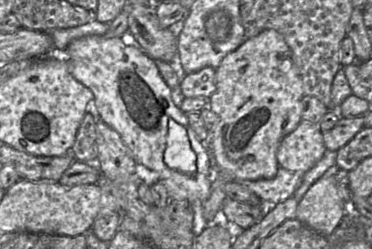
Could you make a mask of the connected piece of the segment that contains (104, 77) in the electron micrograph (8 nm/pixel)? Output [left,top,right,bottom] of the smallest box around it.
[59,36,214,229]

